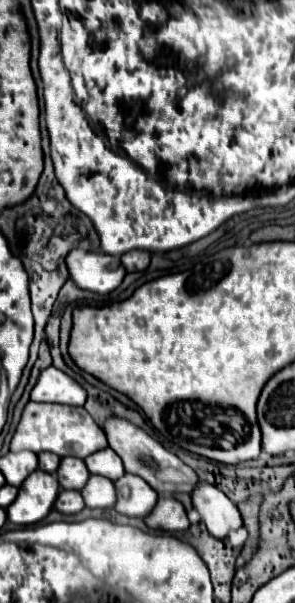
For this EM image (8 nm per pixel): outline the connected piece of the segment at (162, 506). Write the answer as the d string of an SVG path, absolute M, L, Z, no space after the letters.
M159 498L155 508L145 518L145 524L153 530L177 532L177 530L187 530L189 528L189 518L187 518L185 508L179 500Z

